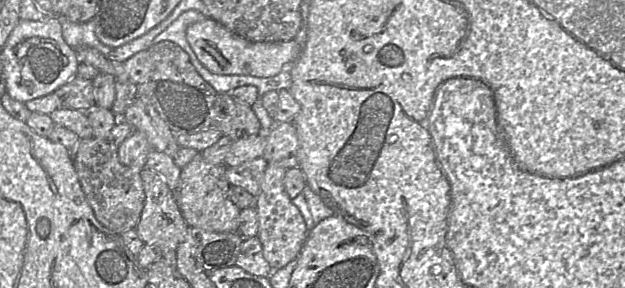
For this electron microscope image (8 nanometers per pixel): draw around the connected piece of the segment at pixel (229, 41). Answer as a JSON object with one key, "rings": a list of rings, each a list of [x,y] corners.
{"rings":[[[210,18],[188,26],[186,39],[202,65],[220,75],[274,76],[297,53],[295,39],[278,42],[253,42],[234,34]]]}

